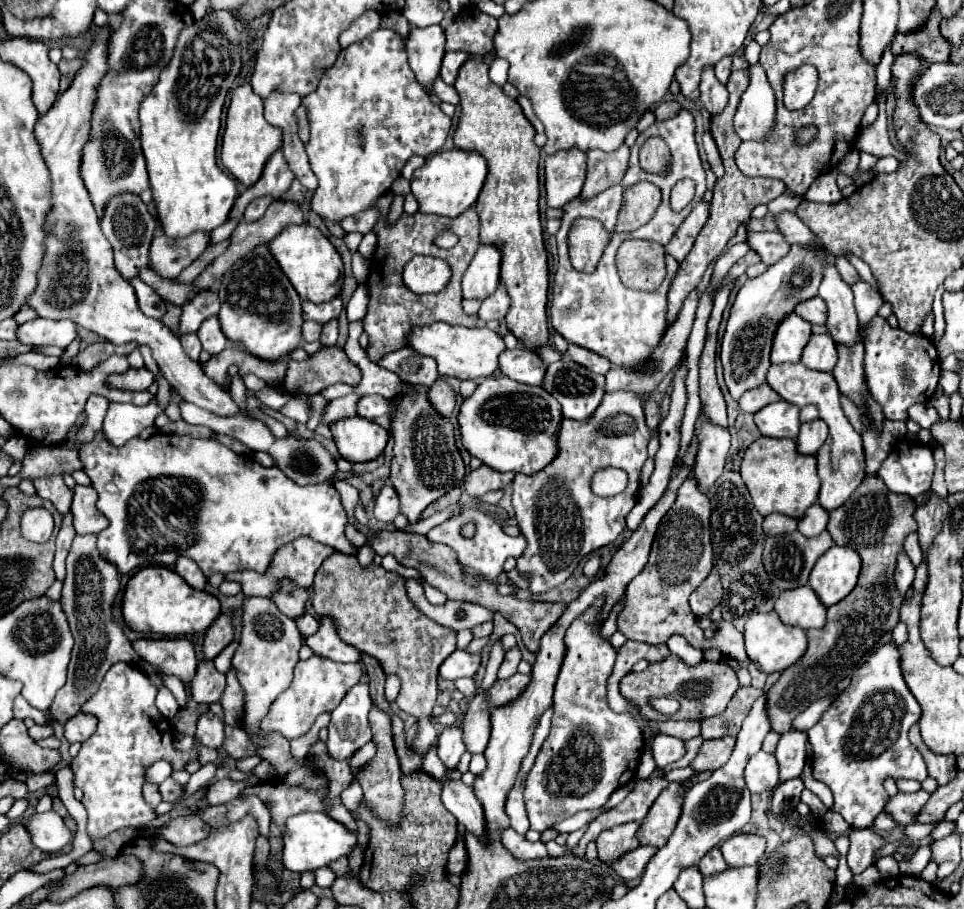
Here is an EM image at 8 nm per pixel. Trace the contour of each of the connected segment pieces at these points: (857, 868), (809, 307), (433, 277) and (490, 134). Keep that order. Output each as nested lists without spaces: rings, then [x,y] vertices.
[[[857,829],[849,835],[851,847],[847,853],[847,865],[853,875],[863,873],[873,863],[873,853],[885,845],[885,841],[871,829]]]
[[[813,297],[809,301],[799,303],[795,313],[811,325],[825,325],[827,323],[827,309],[825,309],[823,299],[819,299],[819,297]]]
[[[414,256],[402,273],[403,283],[415,295],[439,293],[451,281],[451,267],[437,257]]]
[[[471,57],[457,75],[455,89],[461,97],[461,117],[455,129],[453,141],[459,149],[471,149],[481,153],[489,163],[489,175],[485,187],[475,203],[477,215],[481,219],[481,243],[503,243],[503,263],[501,263],[501,281],[507,285],[511,307],[507,311],[509,331],[523,341],[529,349],[543,345],[549,339],[545,303],[547,303],[547,253],[543,245],[543,231],[539,219],[539,147],[533,143],[535,129],[523,115],[517,99],[511,99],[503,93],[501,85],[495,85],[489,79],[489,65],[483,59]]]

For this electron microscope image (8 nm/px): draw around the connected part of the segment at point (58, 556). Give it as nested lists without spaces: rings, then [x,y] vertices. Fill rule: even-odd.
[[[71,511],[63,515],[63,523],[61,523],[61,531],[57,535],[57,551],[55,551],[55,561],[53,561],[53,569],[57,579],[65,577],[65,559],[71,547],[71,541],[75,537],[75,529],[73,529],[73,515]]]

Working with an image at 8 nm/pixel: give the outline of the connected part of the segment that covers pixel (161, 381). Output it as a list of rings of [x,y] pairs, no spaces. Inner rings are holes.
[[[159,370],[155,382],[158,385],[158,392],[155,397],[158,404],[165,410],[168,407],[170,400],[170,384],[164,378],[161,370]]]

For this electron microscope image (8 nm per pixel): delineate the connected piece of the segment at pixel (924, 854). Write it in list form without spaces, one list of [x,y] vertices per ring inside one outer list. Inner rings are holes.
[[[929,845],[917,850],[914,857],[908,861],[899,862],[899,868],[903,875],[916,875],[923,871],[931,860],[931,848]]]

